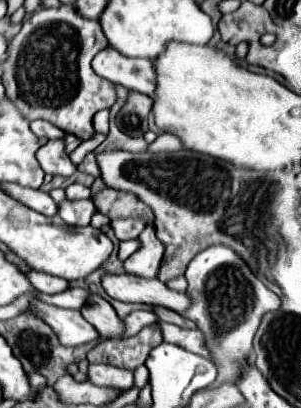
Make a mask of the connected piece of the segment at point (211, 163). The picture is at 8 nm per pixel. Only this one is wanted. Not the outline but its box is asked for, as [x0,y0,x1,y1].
[98,149,280,283]

